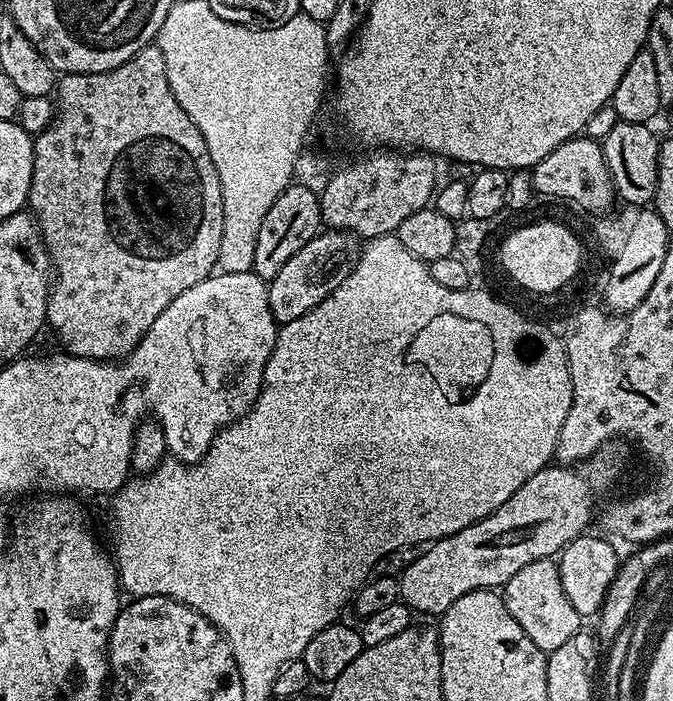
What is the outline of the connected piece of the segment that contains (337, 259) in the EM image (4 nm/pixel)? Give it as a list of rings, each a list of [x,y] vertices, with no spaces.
[[[324,230],[306,242],[306,246],[302,246],[302,250],[298,250],[298,254],[294,254],[294,258],[290,258],[290,262],[286,262],[286,266],[282,266],[282,270],[278,270],[278,274],[267,281],[270,314],[274,314],[277,325],[302,318],[302,314],[314,310],[318,302],[338,290],[338,286],[342,286],[360,261],[361,251],[361,241],[351,232]]]

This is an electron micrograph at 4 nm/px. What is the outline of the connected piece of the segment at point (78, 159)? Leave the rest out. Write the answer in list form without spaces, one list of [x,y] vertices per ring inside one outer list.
[[[154,42],[146,45],[142,50],[138,50],[138,54],[134,54],[126,62],[122,62],[122,66],[118,66],[114,70],[106,70],[105,72],[69,72],[61,75],[54,89],[54,106],[52,125],[46,130],[35,133],[32,141],[34,146],[34,174],[30,182],[30,194],[28,195],[27,203],[27,207],[32,215],[36,217],[36,224],[40,228],[40,237],[44,239],[44,244],[48,247],[48,256],[52,259],[52,271],[55,276],[48,294],[48,318],[46,324],[49,329],[52,327],[56,331],[56,336],[60,339],[61,346],[64,347],[61,349],[67,355],[81,356],[87,360],[102,360],[105,362],[123,360],[124,357],[129,356],[135,350],[138,342],[142,342],[146,330],[150,330],[150,326],[154,326],[154,318],[158,318],[158,314],[162,314],[162,310],[166,310],[166,306],[170,306],[170,302],[174,302],[174,298],[178,298],[178,294],[190,290],[190,286],[198,286],[198,282],[202,282],[207,276],[213,275],[220,259],[220,247],[224,237],[224,207],[222,206],[222,186],[218,182],[218,170],[214,170],[214,162],[210,162],[210,150],[206,150],[206,142],[202,138],[198,126],[194,126],[194,122],[190,122],[190,114],[186,114],[186,110],[182,110],[182,106],[178,106],[178,98],[174,98],[174,90],[170,90],[170,82],[166,82],[166,62],[162,59],[162,50]]]

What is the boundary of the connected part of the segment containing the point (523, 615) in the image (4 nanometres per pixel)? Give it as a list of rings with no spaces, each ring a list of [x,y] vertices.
[[[555,559],[535,560],[530,562],[530,566],[522,566],[522,570],[514,574],[514,578],[505,582],[502,595],[506,610],[510,610],[510,618],[514,618],[514,622],[518,622],[522,630],[526,630],[526,638],[530,638],[530,642],[534,642],[534,646],[538,646],[546,654],[558,650],[558,646],[563,646],[567,640],[574,638],[576,632],[581,631],[582,618],[578,610],[570,606],[570,598],[566,598],[566,590],[562,590],[560,566]]]

